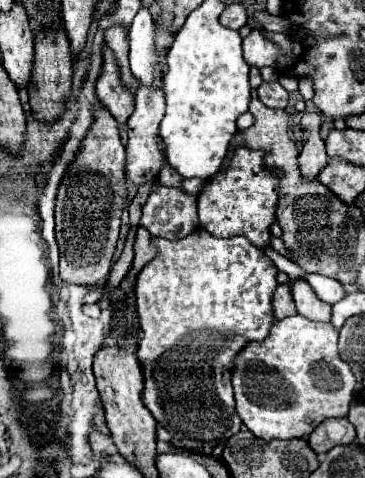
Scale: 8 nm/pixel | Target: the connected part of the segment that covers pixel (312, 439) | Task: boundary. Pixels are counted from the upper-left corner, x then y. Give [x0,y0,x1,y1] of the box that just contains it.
[308,425,338,455]

